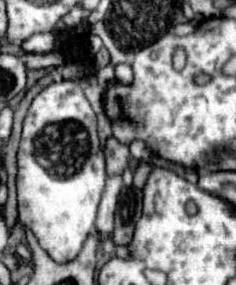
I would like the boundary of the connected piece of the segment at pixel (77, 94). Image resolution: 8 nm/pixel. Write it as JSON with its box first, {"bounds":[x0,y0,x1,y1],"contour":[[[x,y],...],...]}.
{"bounds":[17,80,107,262],"contour":[[[77,80],[53,82],[33,98],[23,122],[23,136],[17,160],[19,160],[19,174],[17,174],[19,224],[27,226],[37,236],[41,248],[55,262],[67,262],[69,258],[75,258],[85,238],[95,228],[97,208],[107,178],[105,156],[97,132],[97,116]]]}

